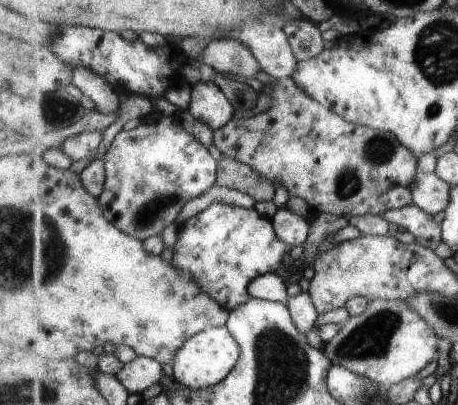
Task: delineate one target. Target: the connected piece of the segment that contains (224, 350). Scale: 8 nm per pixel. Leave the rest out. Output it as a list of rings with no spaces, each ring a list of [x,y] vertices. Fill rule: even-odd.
[[[215,326],[193,336],[177,354],[174,364],[175,381],[191,389],[205,389],[225,381],[240,364],[242,345],[229,326]]]

